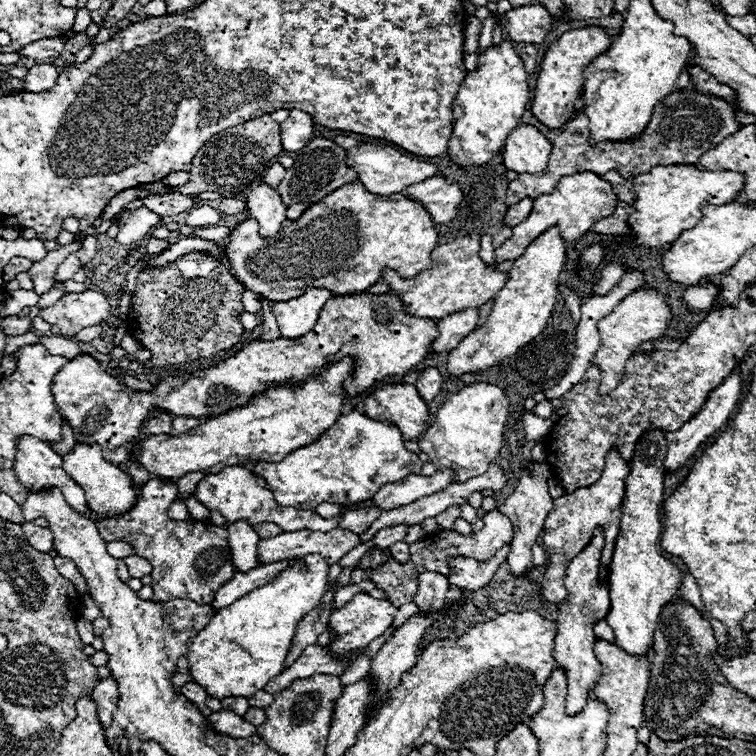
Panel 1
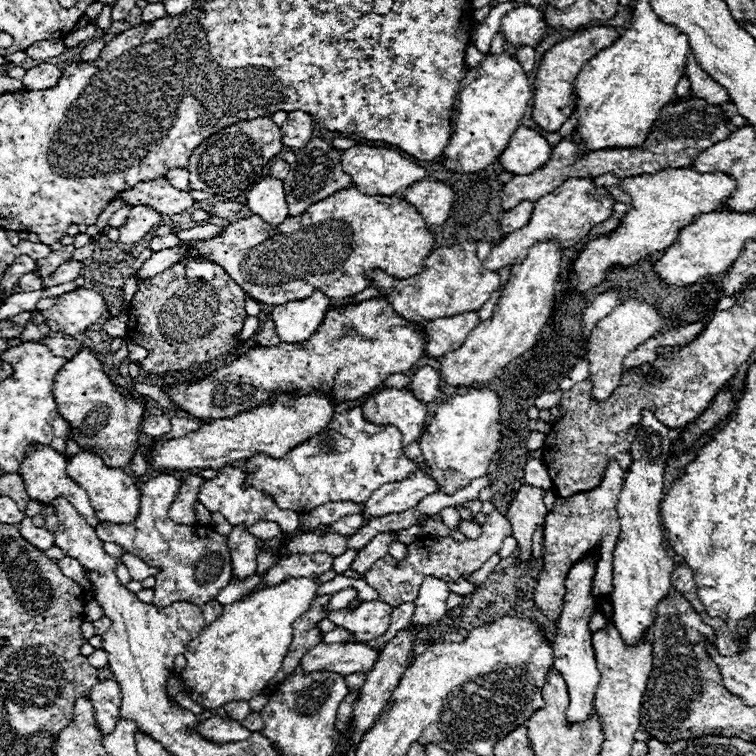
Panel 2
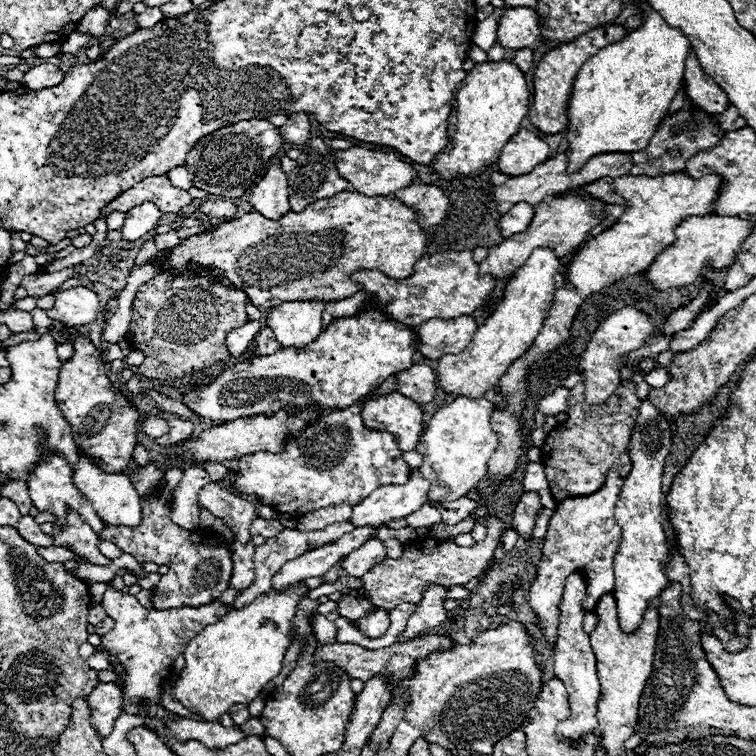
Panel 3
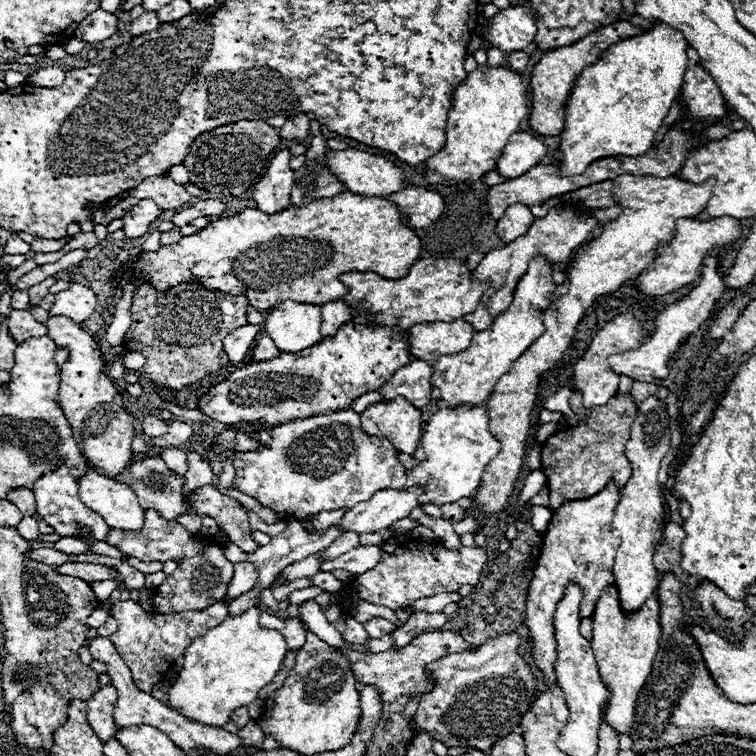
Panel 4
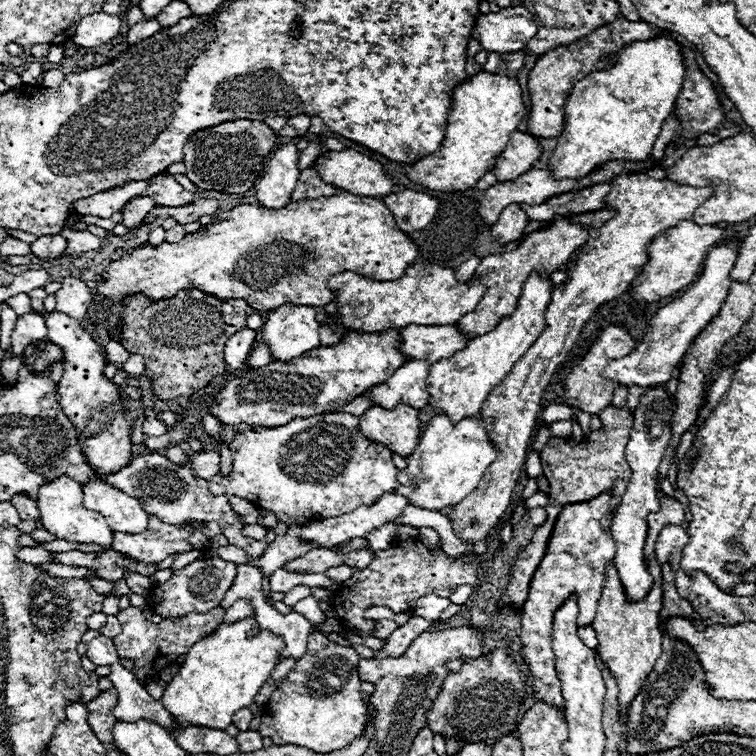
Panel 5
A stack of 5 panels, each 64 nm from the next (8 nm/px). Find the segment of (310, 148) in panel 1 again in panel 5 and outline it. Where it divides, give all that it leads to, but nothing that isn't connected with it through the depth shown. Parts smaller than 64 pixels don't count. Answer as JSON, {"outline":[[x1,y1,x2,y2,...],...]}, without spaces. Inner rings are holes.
{"outline":[[316,160,312,166,300,170,300,180,296,182,296,188,292,192,292,202,298,200,314,200,320,196,332,196,336,194,336,186,324,182,316,170]]}

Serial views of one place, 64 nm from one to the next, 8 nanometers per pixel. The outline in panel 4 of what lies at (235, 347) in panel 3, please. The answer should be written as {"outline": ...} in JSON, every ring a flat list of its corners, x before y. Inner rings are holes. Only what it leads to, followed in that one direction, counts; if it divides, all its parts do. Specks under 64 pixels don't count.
{"outline":[[246,324,244,328,238,328,236,332,232,332,224,338,224,350,228,352,228,356,234,364,244,360,250,344,256,340,258,334,260,334,260,324]]}

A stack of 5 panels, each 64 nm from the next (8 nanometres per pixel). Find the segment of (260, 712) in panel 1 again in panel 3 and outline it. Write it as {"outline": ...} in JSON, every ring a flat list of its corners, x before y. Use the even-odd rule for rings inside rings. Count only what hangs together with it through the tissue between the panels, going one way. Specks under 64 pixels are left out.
{"outline":[[250,716,250,718,240,726,240,730,242,730,246,736,254,736,254,734,264,736,264,726,262,726,262,722,260,722,256,716]]}

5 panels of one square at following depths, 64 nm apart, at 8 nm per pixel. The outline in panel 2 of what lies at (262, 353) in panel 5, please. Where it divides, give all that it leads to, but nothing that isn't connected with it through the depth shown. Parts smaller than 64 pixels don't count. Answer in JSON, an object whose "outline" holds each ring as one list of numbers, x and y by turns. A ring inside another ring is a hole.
{"outline":[[264,312,262,330,258,332,256,342,258,342,260,346,276,346,276,344,280,344,278,334,276,334,276,330,274,330,274,320,272,320,272,314,270,314,270,312]]}

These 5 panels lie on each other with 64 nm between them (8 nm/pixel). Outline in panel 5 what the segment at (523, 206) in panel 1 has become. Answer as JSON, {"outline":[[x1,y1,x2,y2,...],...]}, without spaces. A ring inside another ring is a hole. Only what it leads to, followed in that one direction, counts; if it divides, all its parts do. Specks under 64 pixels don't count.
{"outline":[[510,204,500,214,500,220,492,226,492,236,502,244,516,242,524,234,524,228,528,226,528,222,530,220,528,216,524,216,524,210,518,204]]}

